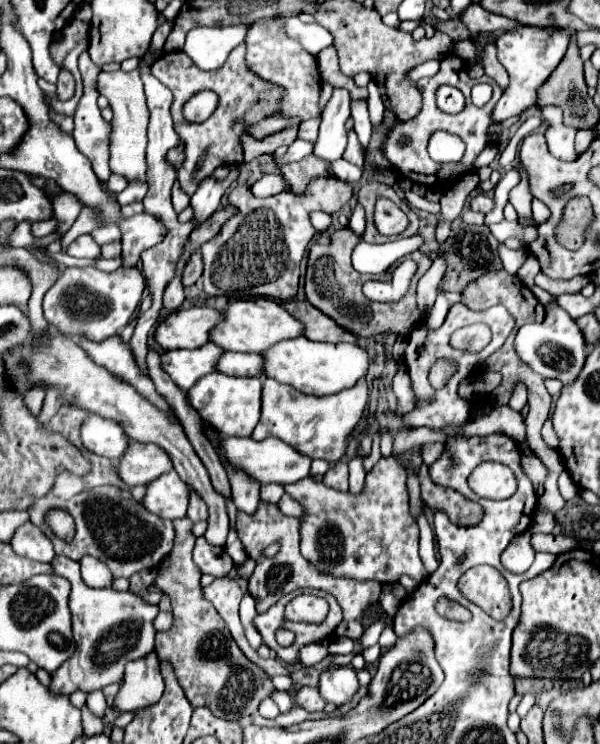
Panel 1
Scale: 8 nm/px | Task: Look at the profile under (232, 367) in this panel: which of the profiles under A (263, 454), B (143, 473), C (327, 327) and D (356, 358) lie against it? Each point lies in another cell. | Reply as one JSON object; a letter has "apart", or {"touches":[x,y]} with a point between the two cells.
{"A":"apart","B":"apart","C":"apart","D":{"touches":[265,365]}}

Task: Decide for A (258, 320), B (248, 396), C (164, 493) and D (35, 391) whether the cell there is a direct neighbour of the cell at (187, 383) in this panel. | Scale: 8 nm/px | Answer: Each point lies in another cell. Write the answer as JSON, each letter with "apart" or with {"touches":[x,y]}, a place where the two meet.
{"A":{"touches":[218,345]},"B":{"touches":[199,379]},"C":"apart","D":"apart"}

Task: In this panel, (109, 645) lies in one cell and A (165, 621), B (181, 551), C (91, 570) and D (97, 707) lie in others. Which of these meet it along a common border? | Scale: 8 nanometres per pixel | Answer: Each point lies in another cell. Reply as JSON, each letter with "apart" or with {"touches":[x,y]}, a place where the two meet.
{"A":{"touches":[154,621]},"B":{"touches":[154,641]},"C":{"touches":[87,584]},"D":{"touches":[94,690]}}

